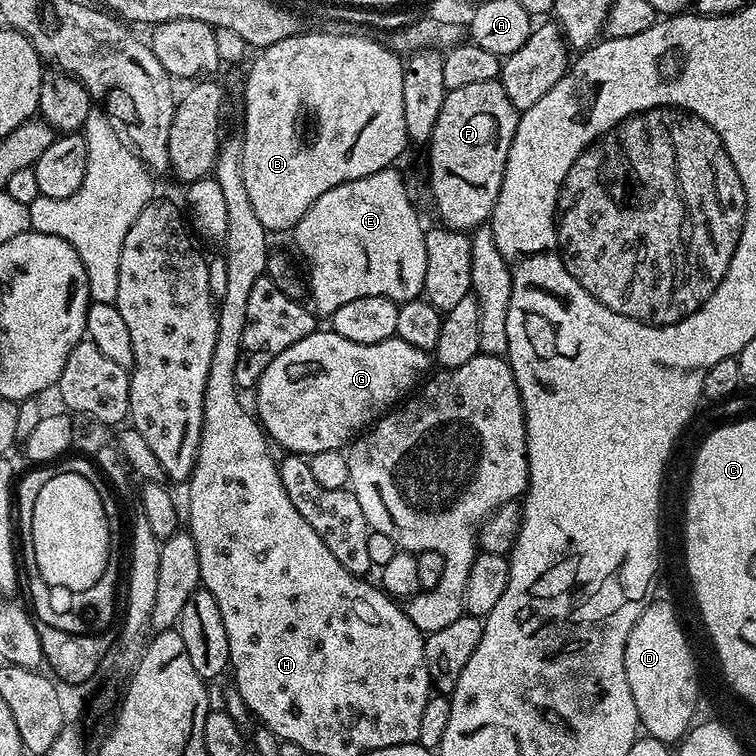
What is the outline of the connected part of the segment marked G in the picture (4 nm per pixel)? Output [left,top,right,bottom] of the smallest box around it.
[254,330,430,458]

